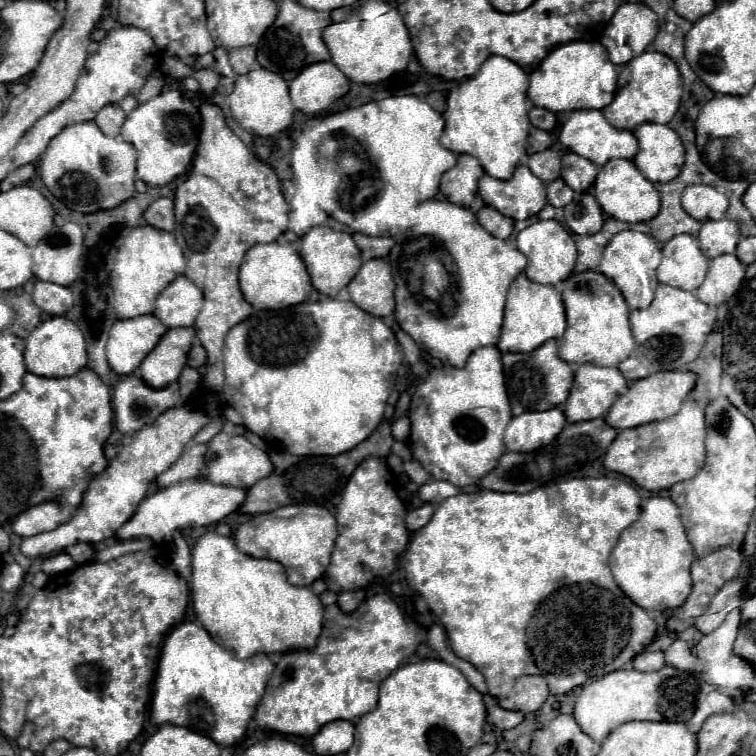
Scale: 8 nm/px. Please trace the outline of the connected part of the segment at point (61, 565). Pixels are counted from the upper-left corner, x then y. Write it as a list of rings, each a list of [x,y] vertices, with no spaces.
[[[57,553],[43,560],[43,572],[49,577],[72,571],[74,567],[75,563],[67,553]]]

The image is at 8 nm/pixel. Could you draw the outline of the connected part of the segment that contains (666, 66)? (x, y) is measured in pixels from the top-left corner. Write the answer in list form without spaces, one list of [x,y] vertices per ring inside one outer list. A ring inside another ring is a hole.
[[[645,51],[633,61],[623,65],[617,83],[615,99],[609,107],[603,109],[607,121],[619,129],[633,131],[641,123],[671,123],[681,104],[683,95],[683,77],[677,65],[659,51]]]

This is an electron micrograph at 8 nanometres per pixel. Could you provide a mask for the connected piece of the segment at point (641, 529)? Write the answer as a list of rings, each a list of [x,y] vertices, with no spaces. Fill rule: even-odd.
[[[653,495],[645,499],[639,521],[621,533],[621,541],[613,551],[611,571],[625,595],[643,609],[675,609],[691,591],[689,569],[695,557],[697,553],[681,525],[677,505],[667,497]]]

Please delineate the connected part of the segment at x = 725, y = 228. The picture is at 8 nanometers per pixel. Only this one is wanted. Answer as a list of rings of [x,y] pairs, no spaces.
[[[709,219],[699,231],[699,243],[707,257],[715,259],[725,253],[737,251],[737,241],[741,239],[737,221],[733,219]]]

